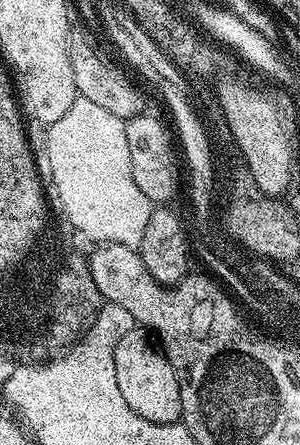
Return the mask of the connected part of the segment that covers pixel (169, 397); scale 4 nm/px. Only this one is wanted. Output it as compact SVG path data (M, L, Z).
M133 331L122 335L118 347L114 351L114 375L118 375L118 391L122 391L122 399L142 419L150 419L159 425L174 425L181 420L180 415L180 388L174 367L164 357L163 352L151 340L143 337L145 334Z

